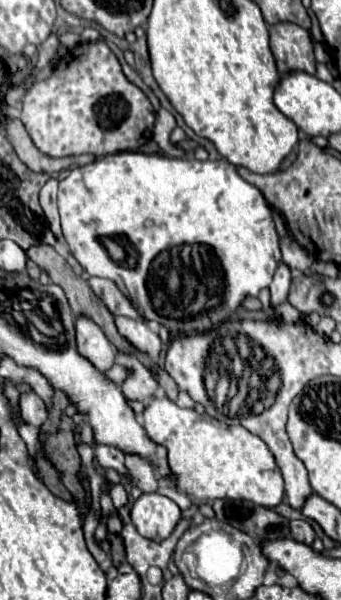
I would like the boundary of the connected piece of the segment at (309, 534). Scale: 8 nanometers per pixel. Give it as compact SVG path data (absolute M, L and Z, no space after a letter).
M291 520L289 528L291 528L291 538L293 540L303 542L303 544L309 544L309 546L313 544L315 532L313 532L313 528L305 520Z

